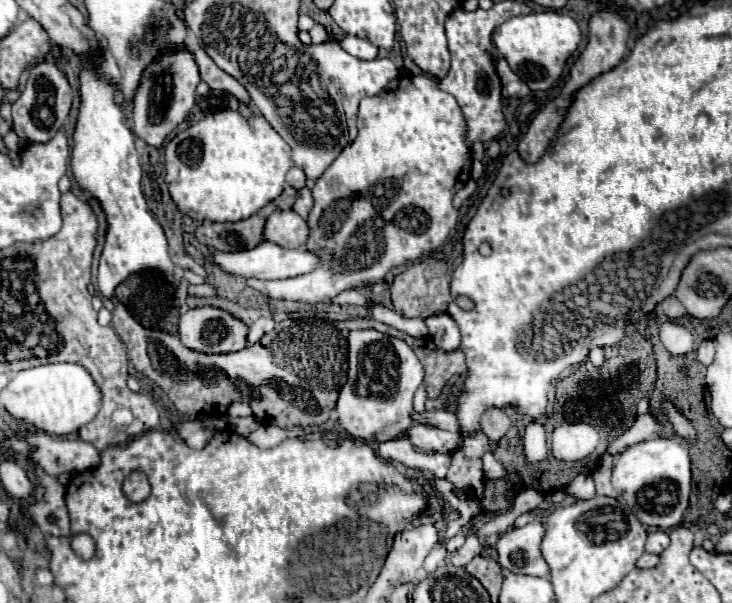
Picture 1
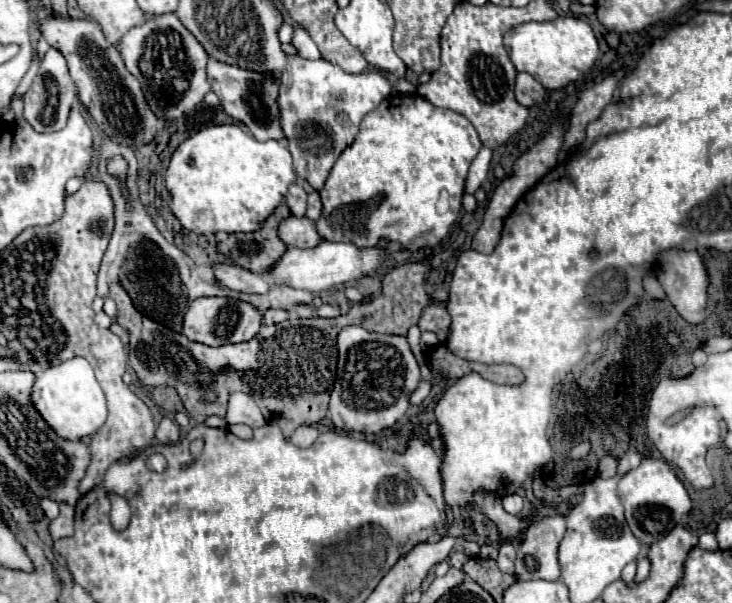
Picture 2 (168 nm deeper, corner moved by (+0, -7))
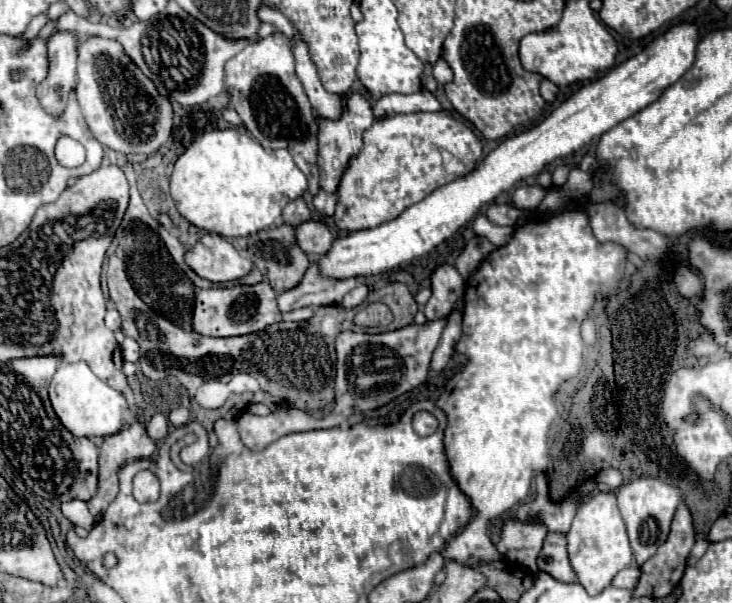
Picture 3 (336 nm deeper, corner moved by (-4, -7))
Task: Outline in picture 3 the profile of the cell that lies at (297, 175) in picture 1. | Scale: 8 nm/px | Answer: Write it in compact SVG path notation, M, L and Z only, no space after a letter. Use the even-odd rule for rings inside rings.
M297 197L293 201L287 203L287 207L283 209L283 221L297 227L299 223L303 221L309 221L311 219L311 211L307 207L307 203L303 201L303 197Z

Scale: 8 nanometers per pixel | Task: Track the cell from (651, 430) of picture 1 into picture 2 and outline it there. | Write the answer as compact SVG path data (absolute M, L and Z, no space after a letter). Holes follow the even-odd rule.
M611 455L603 457L601 463L599 463L599 475L601 475L603 479L609 479L609 477L615 475L615 471L617 471L617 461L615 461Z

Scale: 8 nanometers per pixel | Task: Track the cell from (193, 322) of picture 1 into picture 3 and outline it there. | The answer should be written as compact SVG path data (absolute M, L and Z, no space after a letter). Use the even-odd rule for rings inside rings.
M263 281L259 285L237 285L237 287L215 287L201 289L195 293L195 311L193 311L193 331L207 337L237 337L257 333L273 323L281 321L277 311L275 289Z

